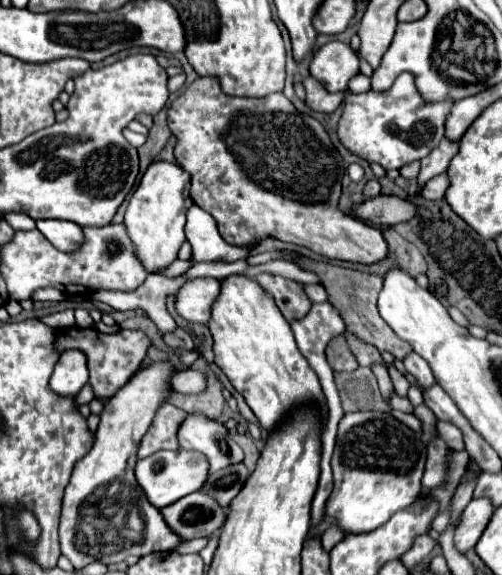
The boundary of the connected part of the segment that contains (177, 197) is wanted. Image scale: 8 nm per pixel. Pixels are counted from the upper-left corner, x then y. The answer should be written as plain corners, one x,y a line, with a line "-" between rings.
151,163
143,175
137,191
131,195
125,211
125,229
135,245
135,257
147,273
161,273
167,269
179,253
185,241
185,213
191,207
189,197
189,173
181,165
173,163

